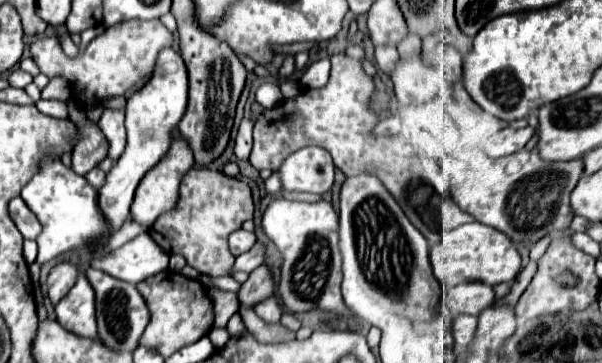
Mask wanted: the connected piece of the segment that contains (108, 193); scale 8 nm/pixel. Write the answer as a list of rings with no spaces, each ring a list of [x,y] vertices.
[[[163,49],[159,53],[151,81],[141,91],[137,91],[133,97],[127,99],[127,117],[125,117],[127,147],[119,157],[119,161],[115,163],[115,167],[107,173],[105,185],[99,189],[99,207],[103,215],[109,219],[113,231],[119,229],[123,221],[129,217],[129,207],[139,181],[169,151],[173,141],[173,131],[177,129],[181,117],[185,115],[187,101],[189,101],[187,67],[179,53],[175,53],[173,49]]]

